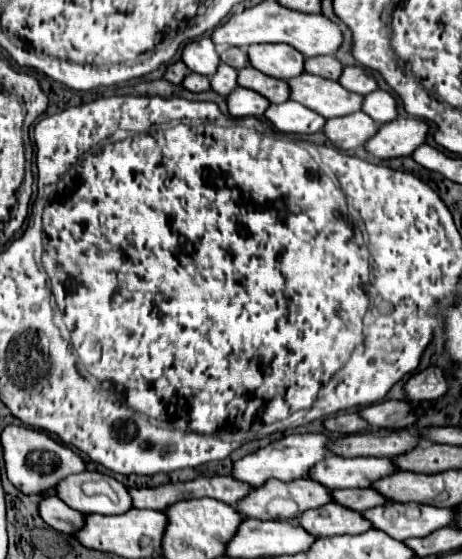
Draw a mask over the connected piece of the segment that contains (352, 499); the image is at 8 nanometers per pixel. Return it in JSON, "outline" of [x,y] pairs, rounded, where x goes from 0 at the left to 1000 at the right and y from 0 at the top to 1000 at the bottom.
{"outline":[[[749,873],[749,877],[723,877],[719,880],[719,898],[749,905],[758,912],[797,912],[805,905],[827,905],[835,902],[835,891],[827,891],[818,880],[797,877],[797,873]]]}

